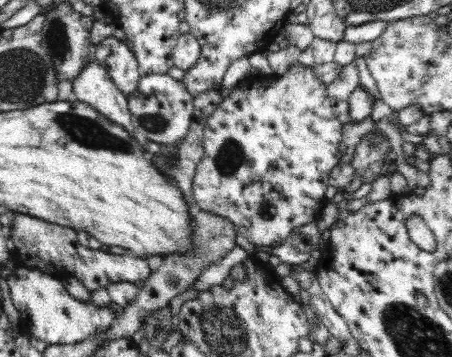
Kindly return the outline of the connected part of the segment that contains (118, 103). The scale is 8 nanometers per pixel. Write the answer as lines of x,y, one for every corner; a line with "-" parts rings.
96,61
73,79
73,91
78,101
89,105
112,125
120,125
130,137
139,138
131,122
127,95
116,87
108,72
96,65

